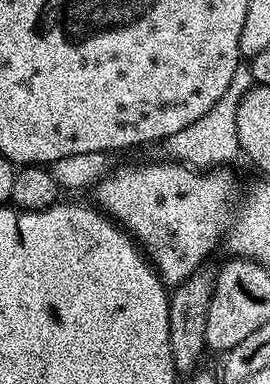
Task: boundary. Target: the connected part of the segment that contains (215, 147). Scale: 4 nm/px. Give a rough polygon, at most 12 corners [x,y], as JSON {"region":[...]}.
{"region":[[237,72],[230,88],[182,132],[164,139],[174,162],[201,172],[241,153],[238,104],[250,89]]}

